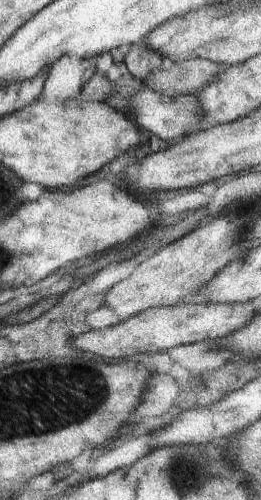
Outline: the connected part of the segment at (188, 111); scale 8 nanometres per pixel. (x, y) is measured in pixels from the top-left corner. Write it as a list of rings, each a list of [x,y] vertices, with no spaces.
[[[144,88],[138,92],[133,101],[130,102],[132,111],[131,118],[135,120],[140,129],[147,129],[153,133],[161,141],[169,144],[181,142],[185,137],[189,136],[192,132],[197,132],[195,126],[202,118],[200,111],[202,108],[199,106],[200,102],[195,95],[185,95],[183,97],[170,97],[149,88]]]

